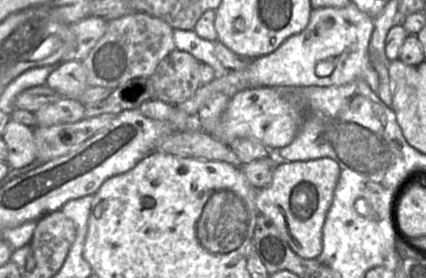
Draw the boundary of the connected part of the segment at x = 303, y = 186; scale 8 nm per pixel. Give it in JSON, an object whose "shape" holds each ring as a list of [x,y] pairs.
{"shape":[[[329,157],[286,162],[274,171],[270,185],[257,189],[259,214],[271,219],[291,249],[305,259],[317,259],[323,250],[322,229],[340,176],[339,164]]]}

